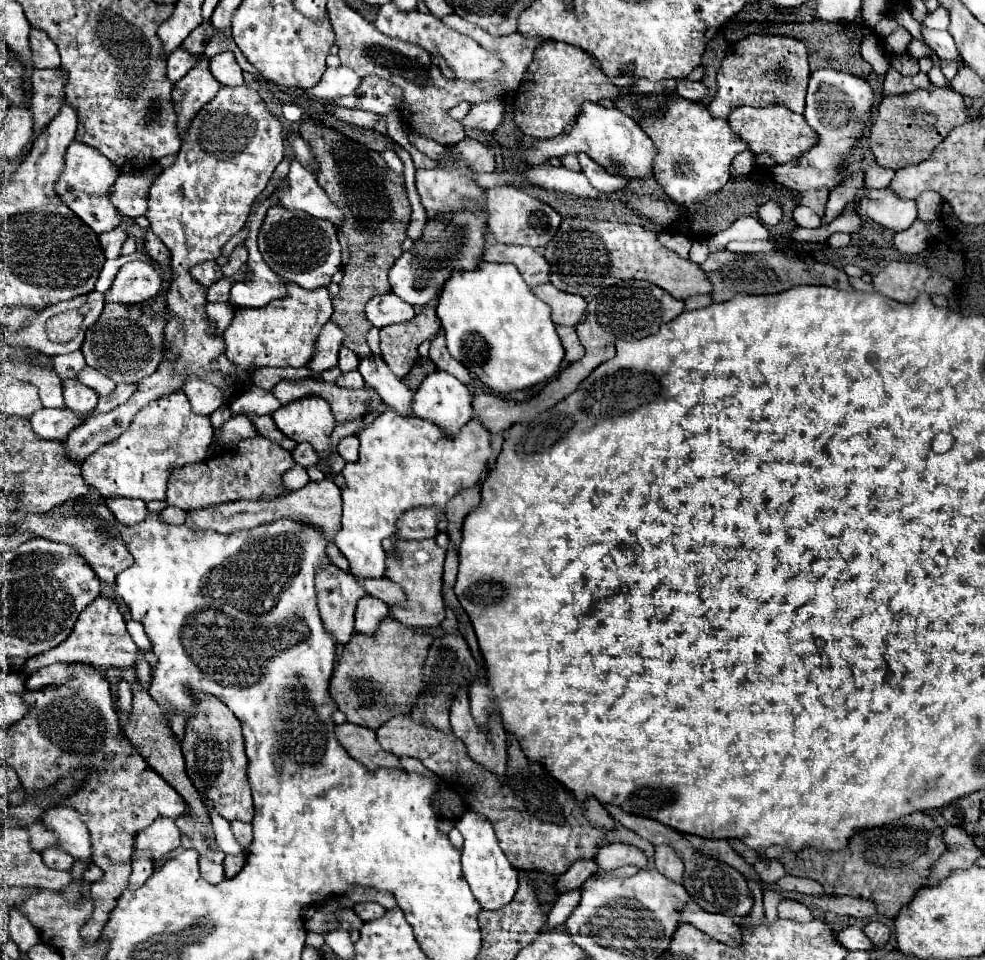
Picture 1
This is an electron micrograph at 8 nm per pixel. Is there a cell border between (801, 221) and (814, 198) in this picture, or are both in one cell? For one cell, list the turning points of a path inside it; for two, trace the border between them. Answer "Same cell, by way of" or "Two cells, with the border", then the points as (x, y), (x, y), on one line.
Two cells, with the border (798, 205), (805, 205), (806, 207), (809, 207), (810, 209), (812, 209), (814, 213), (817, 213), (821, 218)

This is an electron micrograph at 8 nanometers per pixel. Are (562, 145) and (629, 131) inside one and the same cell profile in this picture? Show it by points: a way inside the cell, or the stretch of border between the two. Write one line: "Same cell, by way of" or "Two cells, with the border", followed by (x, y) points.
Same cell, by way of (609, 126)

